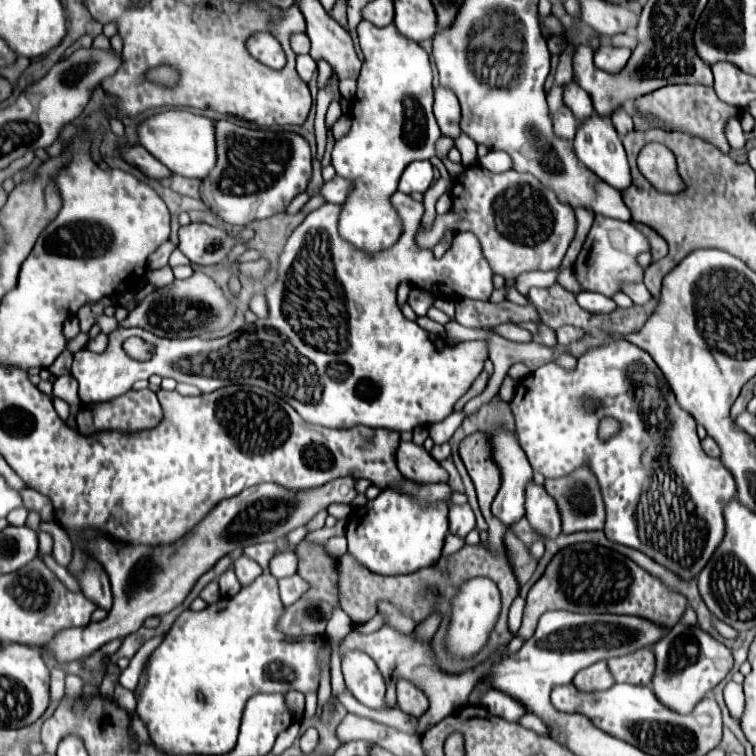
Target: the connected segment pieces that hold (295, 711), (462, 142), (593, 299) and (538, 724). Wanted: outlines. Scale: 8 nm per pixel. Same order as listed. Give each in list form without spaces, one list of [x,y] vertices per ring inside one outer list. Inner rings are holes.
[[[288,692],[286,694],[286,704],[288,704],[288,710],[292,712],[294,720],[300,720],[302,712],[304,712],[304,694],[300,694],[300,692]]]
[[[462,134],[458,140],[456,140],[456,148],[460,150],[462,154],[462,166],[468,168],[476,162],[476,142],[472,138],[468,138],[466,134]]]
[[[580,292],[576,296],[578,304],[592,312],[592,314],[610,314],[612,310],[616,310],[616,304],[612,302],[612,298],[606,298],[602,294],[594,294],[594,292]]]
[[[524,714],[524,716],[518,720],[518,724],[524,726],[524,728],[530,728],[530,730],[542,734],[542,736],[548,736],[544,722],[542,722],[538,716],[534,716],[534,714]]]

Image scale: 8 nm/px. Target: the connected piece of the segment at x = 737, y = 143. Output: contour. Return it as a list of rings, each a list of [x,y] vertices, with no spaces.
[[[732,120],[732,122],[728,122],[726,138],[728,138],[732,150],[740,150],[740,148],[744,148],[746,138],[744,138],[744,132],[742,132],[742,128],[740,128],[740,120]]]

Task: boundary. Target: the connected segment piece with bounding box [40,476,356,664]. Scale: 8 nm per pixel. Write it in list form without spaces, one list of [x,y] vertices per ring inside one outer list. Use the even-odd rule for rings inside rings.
[[[344,476],[332,480],[320,488],[310,488],[308,492],[288,492],[278,484],[258,484],[242,490],[238,496],[222,500],[198,526],[192,528],[182,540],[172,546],[116,546],[110,538],[98,536],[88,540],[92,556],[102,564],[110,576],[114,606],[102,622],[90,622],[84,628],[64,628],[48,644],[42,644],[48,656],[56,662],[74,662],[94,654],[100,646],[110,640],[126,638],[136,632],[146,618],[164,616],[184,602],[184,598],[194,588],[196,580],[208,572],[222,556],[234,548],[244,548],[258,542],[274,542],[298,526],[310,522],[320,510],[326,510],[332,502],[350,504],[356,498],[356,480]]]

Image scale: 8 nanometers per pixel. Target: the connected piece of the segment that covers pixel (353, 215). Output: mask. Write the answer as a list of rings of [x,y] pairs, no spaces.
[[[368,20],[358,24],[360,48],[364,52],[364,64],[358,78],[358,92],[354,96],[352,128],[340,138],[332,152],[332,166],[336,174],[354,180],[354,190],[346,198],[340,214],[340,236],[364,252],[380,252],[396,244],[402,232],[400,218],[390,204],[390,196],[398,188],[398,180],[404,168],[414,160],[428,160],[436,154],[434,144],[440,138],[440,128],[432,114],[432,66],[428,52],[414,40],[400,36],[394,24],[378,28]]]

